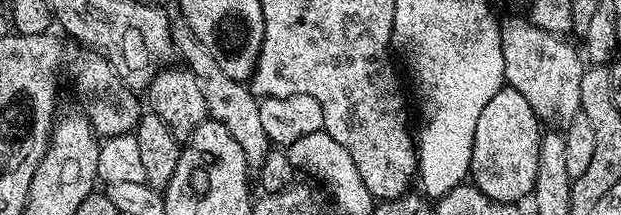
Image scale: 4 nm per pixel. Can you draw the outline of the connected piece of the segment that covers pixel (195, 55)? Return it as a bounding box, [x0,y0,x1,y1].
[171,21,271,172]

